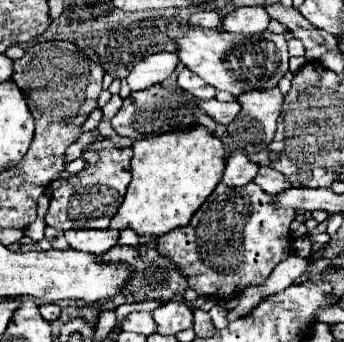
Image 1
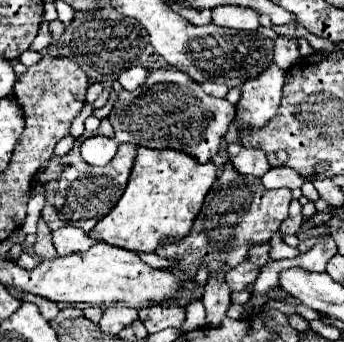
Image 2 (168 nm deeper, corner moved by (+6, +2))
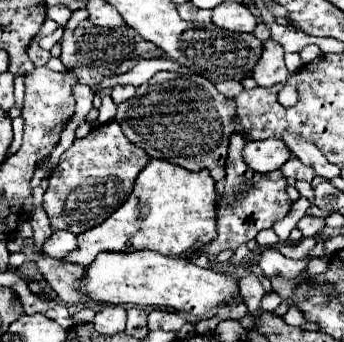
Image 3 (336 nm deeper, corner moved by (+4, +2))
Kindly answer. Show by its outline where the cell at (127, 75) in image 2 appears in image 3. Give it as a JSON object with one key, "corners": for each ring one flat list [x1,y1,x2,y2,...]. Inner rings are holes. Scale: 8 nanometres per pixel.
{"corners":[[116,85,116,87,112,87,112,99,114,99,114,103,116,105,120,105,120,103,124,103,126,99,130,99,130,97,134,97,136,95,136,87,134,85]]}

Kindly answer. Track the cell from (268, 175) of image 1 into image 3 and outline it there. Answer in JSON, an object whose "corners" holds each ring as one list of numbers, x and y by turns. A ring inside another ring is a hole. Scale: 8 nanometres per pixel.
{"corners":[[290,157,282,167,280,167,280,173,286,177,286,179,294,179,294,181,312,181,314,179,314,171,310,171,302,161,298,161,296,157]]}

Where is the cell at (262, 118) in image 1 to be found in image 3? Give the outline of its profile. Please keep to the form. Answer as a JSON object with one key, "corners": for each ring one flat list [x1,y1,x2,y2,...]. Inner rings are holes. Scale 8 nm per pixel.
{"corners":[[272,39,264,41,264,51,262,51,262,59,258,61,258,67,254,67,252,71,252,79,256,81,258,87,270,89,276,83,284,83,288,77,288,69,284,65,284,51,278,43,274,43]]}

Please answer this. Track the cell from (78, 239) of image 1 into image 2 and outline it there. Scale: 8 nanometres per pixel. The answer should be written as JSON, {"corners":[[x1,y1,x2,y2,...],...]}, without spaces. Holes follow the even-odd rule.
{"corners":[[66,225,66,227,60,227,54,231,52,243,54,243,58,255,70,255,70,253,88,251,88,247,92,247,96,241,90,239,86,235,86,231,72,227,72,225]]}

